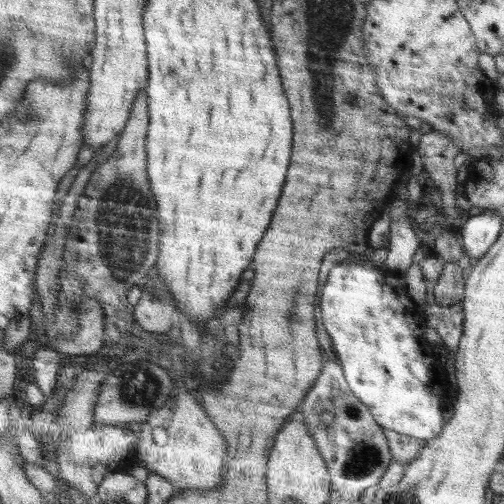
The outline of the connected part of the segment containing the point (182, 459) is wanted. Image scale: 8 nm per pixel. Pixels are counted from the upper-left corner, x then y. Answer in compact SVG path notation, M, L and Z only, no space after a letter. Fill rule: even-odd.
M189 394L170 398L144 420L138 435L137 460L144 460L147 468L168 479L179 490L208 492L222 484L228 443L206 415L198 399ZM154 430L166 430L167 442L156 442Z

